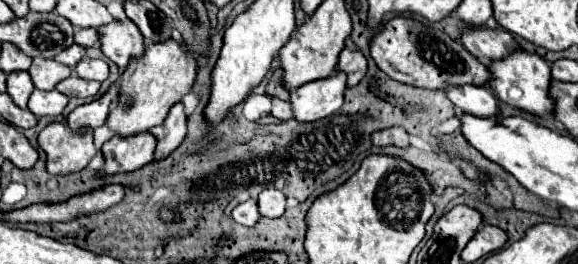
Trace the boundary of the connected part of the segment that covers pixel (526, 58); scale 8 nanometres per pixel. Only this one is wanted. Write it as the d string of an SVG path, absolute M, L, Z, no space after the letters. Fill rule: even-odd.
M522 49L512 51L506 59L492 61L490 69L490 87L494 95L518 109L530 111L534 115L550 115L552 113L552 99L548 97L548 89L552 83L550 65L536 53L528 53Z

